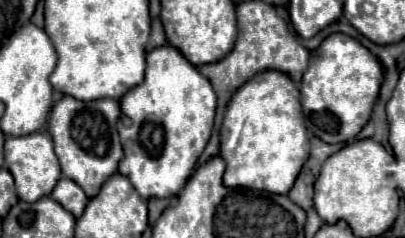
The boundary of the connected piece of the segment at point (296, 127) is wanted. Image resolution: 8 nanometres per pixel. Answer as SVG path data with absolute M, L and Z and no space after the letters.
M266 70L242 84L224 114L220 142L220 156L226 160L224 184L228 188L288 194L310 152L300 108L300 90L290 76L278 70Z

